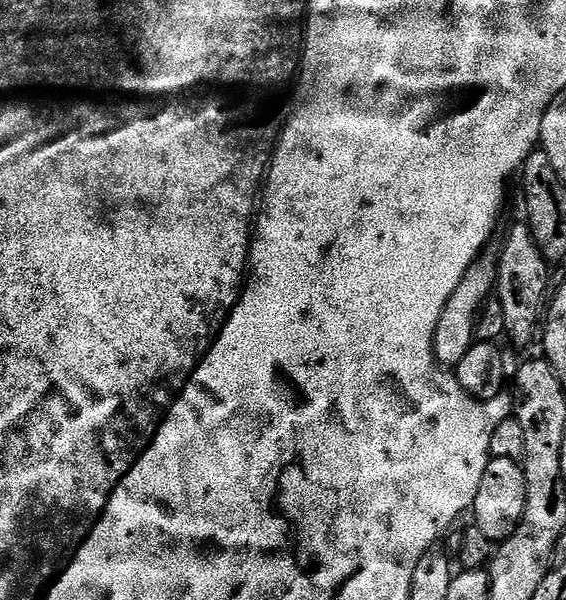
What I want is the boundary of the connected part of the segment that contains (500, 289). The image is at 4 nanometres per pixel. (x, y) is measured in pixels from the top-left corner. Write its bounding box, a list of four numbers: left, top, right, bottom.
[497,221,549,347]

